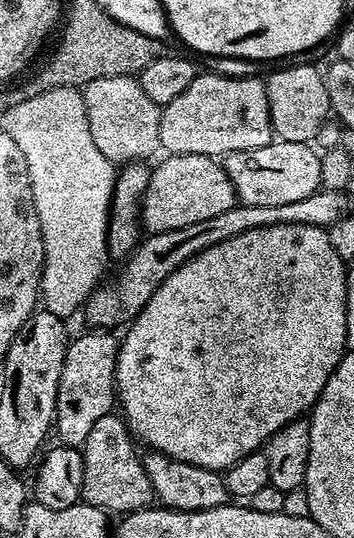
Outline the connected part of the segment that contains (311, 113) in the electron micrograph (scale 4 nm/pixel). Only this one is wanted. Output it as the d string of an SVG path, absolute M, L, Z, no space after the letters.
M295 64L292 68L283 68L266 77L265 83L272 133L278 139L289 142L305 144L314 141L323 124L328 123L331 112L329 90L325 90L323 72L311 64Z

